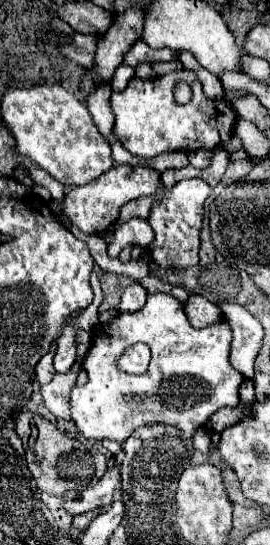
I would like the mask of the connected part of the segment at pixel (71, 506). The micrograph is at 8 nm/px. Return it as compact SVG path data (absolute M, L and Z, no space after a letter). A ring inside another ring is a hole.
M119 462L115 464L115 468L109 468L105 472L105 476L91 488L85 490L69 490L61 496L63 508L77 516L77 514L85 514L91 512L95 508L101 508L103 504L113 502L113 492L121 482L121 474L119 474Z

